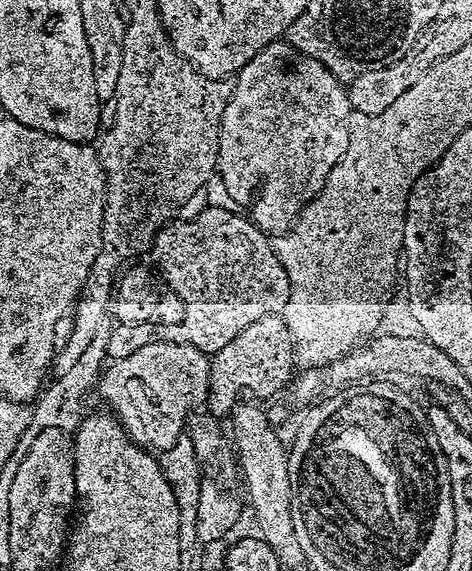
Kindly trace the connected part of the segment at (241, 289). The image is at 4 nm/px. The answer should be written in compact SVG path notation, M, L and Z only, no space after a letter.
M211 205L204 209L194 218L167 223L151 238L152 265L165 274L177 274L178 291L189 290L184 320L179 324L152 320L114 325L106 350L110 359L131 356L131 352L139 352L146 344L160 342L191 344L212 356L219 348L231 344L243 328L255 324L255 320L281 314L287 308L291 284L287 280L287 268L279 264L270 235L236 209L224 210Z

